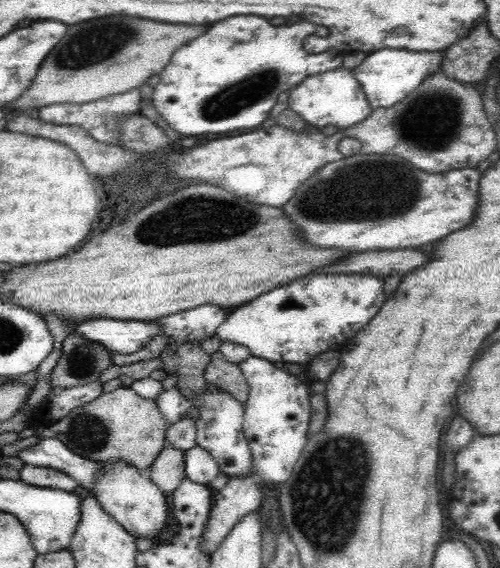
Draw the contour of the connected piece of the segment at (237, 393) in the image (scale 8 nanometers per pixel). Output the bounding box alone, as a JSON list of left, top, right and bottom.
[203,351,251,405]

